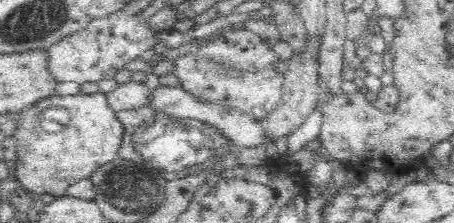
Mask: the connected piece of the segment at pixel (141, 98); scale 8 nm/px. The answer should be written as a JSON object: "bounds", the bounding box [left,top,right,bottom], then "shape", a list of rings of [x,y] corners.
{"bounds":[107,80,153,111],"shape":[[[131,80],[121,83],[116,89],[107,93],[108,103],[117,111],[146,107],[151,102],[153,90],[146,81],[136,82]]]}

